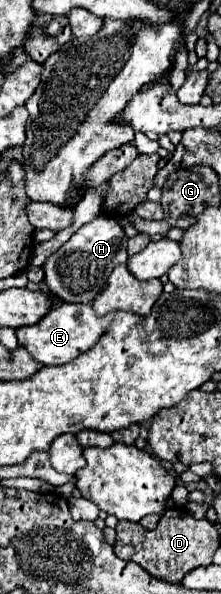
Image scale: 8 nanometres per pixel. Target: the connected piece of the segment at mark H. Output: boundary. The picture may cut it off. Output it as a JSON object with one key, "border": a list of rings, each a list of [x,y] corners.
{"border":[[[104,215],[92,219],[80,227],[56,253],[52,253],[42,265],[46,275],[46,285],[50,293],[68,303],[92,303],[92,299],[102,291],[106,279],[118,263],[126,263],[126,233],[116,219],[106,219]]]}

